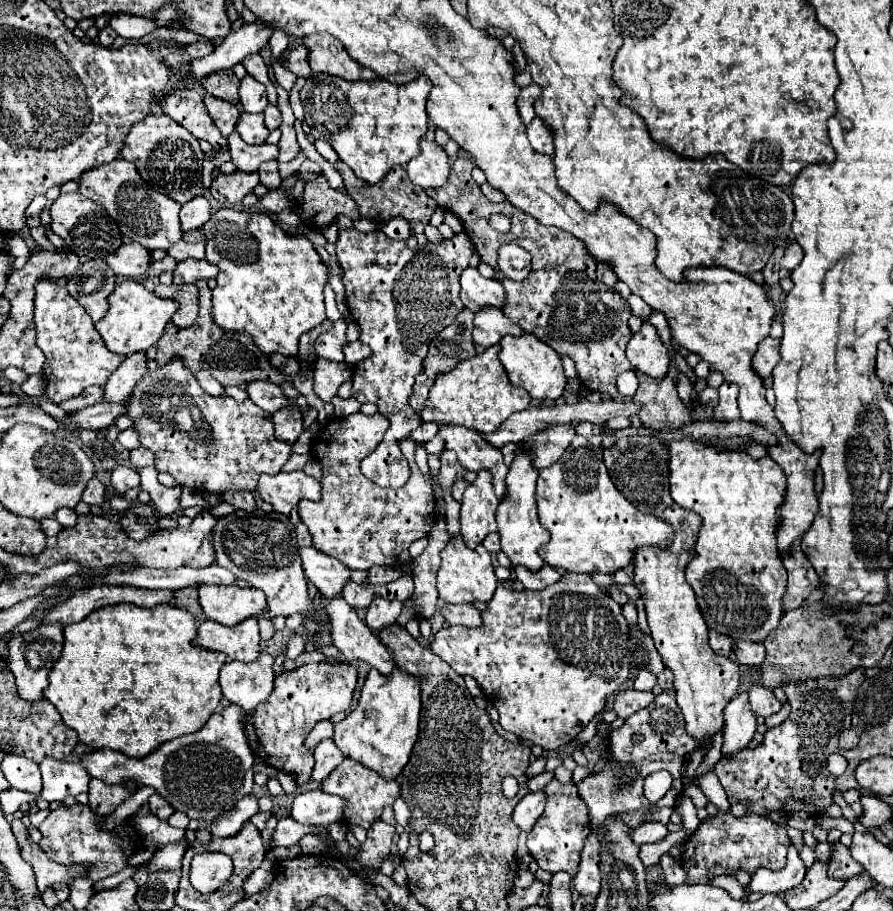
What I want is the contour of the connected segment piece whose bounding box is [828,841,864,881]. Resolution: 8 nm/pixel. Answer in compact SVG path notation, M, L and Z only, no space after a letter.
M840 841L830 843L832 847L832 857L828 861L828 873L830 877L840 877L840 879L850 879L858 873L862 873L862 865L858 865L852 857L850 857L850 849L846 845L842 845Z

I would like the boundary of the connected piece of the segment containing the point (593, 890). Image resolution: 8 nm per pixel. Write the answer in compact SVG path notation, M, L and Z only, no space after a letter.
M590 835L582 849L582 861L578 873L572 877L572 887L580 895L598 895L600 893L599 868L600 843Z

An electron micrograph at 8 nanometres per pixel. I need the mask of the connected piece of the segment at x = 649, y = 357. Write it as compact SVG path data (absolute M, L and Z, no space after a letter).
M644 321L640 331L632 335L626 347L626 357L634 369L650 377L664 377L670 367L668 347L662 343L656 327L650 321Z

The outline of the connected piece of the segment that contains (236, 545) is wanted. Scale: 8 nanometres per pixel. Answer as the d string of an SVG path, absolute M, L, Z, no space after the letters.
M236 511L224 515L218 519L214 527L212 545L216 553L216 565L230 569L236 575L236 579L244 579L250 587L262 589L266 593L270 617L276 615L290 617L294 613L304 613L308 633L318 631L318 625L310 621L314 605L308 599L308 587L298 555L296 531L288 517L282 517L280 513L268 515L262 511L258 513Z

